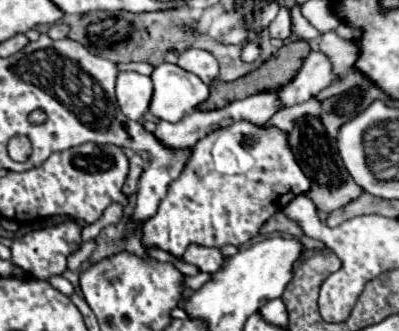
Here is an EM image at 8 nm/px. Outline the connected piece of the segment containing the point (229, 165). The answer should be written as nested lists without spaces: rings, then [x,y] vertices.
[[[247,122],[219,128],[195,144],[183,174],[171,182],[171,188],[165,200],[159,204],[157,214],[143,224],[141,244],[143,248],[161,248],[173,256],[181,256],[189,244],[213,248],[225,244],[243,246],[259,234],[259,228],[275,214],[275,210],[285,208],[293,196],[299,196],[307,190],[309,180],[295,162],[291,148],[287,148],[285,132],[279,132],[277,128],[263,130],[261,126]]]

